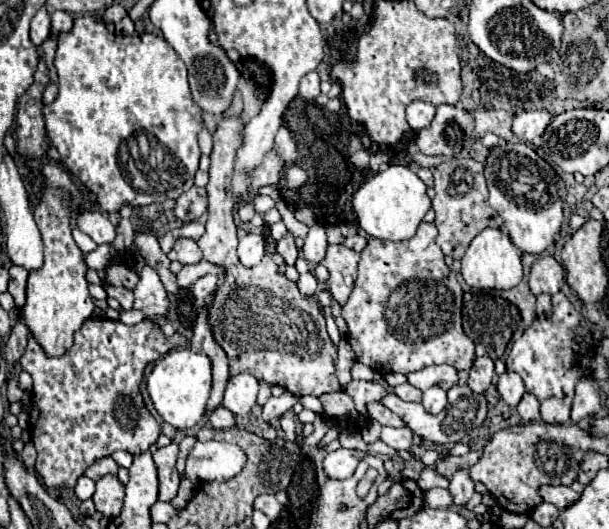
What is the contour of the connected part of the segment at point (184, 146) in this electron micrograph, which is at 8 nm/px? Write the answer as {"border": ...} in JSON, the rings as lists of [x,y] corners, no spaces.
{"border":[[[76,17],[74,27],[68,33],[58,35],[58,51],[54,59],[56,71],[58,71],[58,87],[60,93],[54,99],[54,103],[44,107],[44,121],[46,121],[46,133],[52,139],[54,147],[60,153],[62,163],[68,167],[68,171],[96,195],[96,201],[102,211],[106,213],[116,213],[124,205],[132,207],[142,207],[150,205],[156,201],[166,201],[166,199],[176,199],[180,193],[188,191],[194,185],[194,173],[198,171],[198,159],[200,159],[200,149],[198,149],[198,131],[202,129],[202,117],[200,117],[200,107],[192,99],[192,91],[188,85],[188,71],[180,55],[158,35],[154,33],[144,33],[144,35],[114,35],[108,33],[108,29],[96,21],[96,17]]]}

